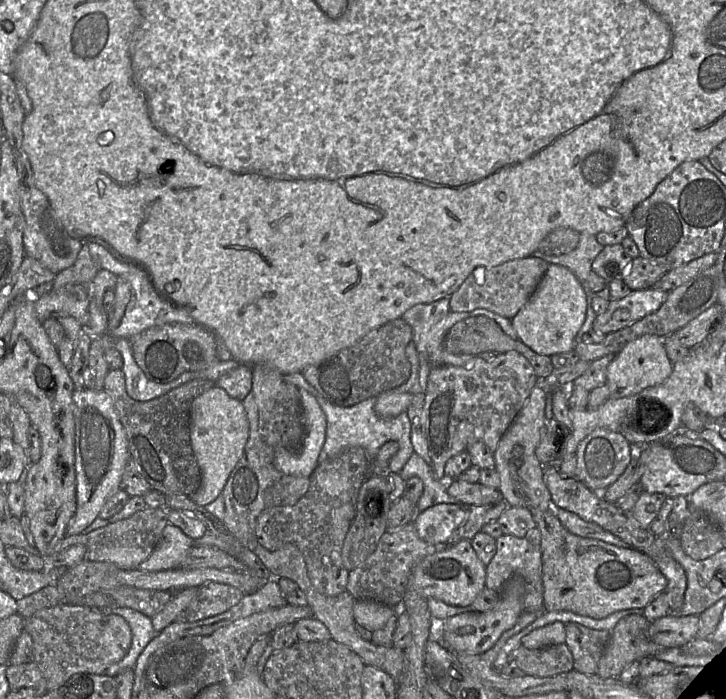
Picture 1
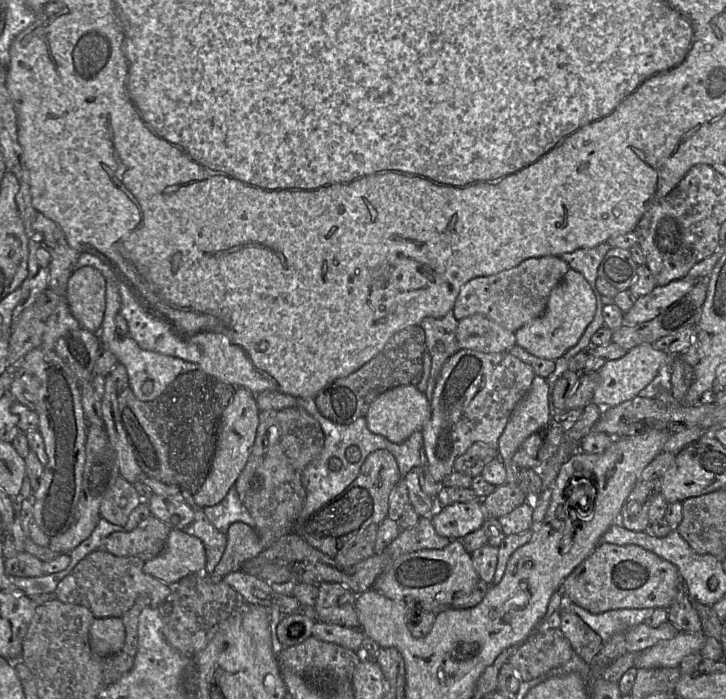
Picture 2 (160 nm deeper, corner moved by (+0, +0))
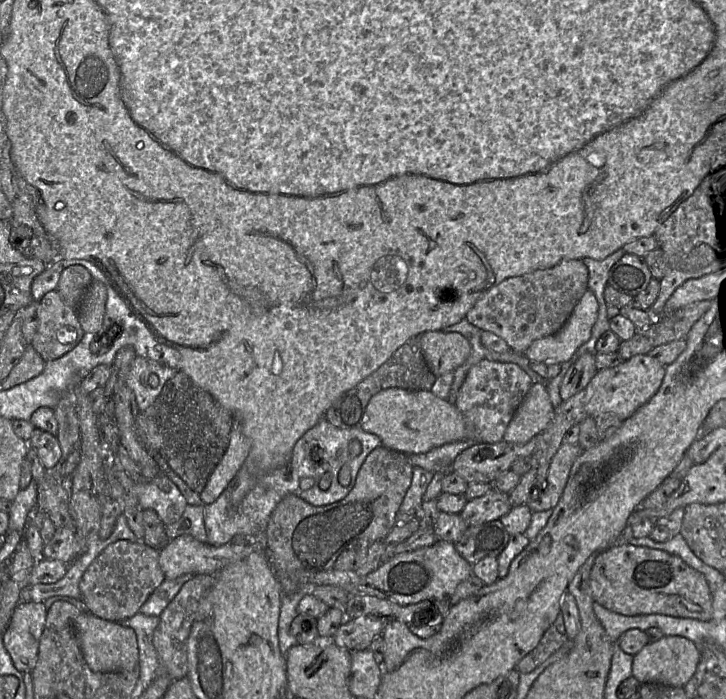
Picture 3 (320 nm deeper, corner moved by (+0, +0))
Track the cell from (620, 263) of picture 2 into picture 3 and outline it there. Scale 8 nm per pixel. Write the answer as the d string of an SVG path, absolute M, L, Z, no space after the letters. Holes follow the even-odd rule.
M625 253L610 269L608 282L617 291L635 297L652 279L643 258Z

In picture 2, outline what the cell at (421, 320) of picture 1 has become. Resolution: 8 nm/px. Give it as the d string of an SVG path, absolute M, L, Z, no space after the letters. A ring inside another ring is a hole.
M450 310L443 318L424 318L420 326L425 331L425 347L431 356L432 367L425 392L429 401L432 400L434 388L444 363L460 350L456 331L458 320Z

